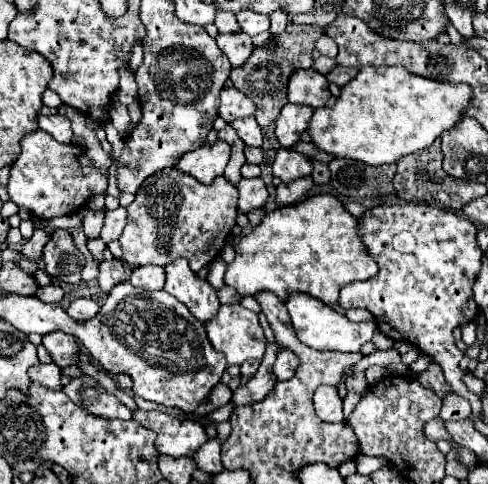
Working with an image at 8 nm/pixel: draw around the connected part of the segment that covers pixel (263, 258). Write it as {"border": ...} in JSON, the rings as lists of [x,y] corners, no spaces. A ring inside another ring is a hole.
{"border":[[[330,194],[310,196],[298,204],[268,212],[234,250],[236,258],[226,268],[224,284],[234,288],[240,296],[274,292],[286,302],[286,296],[304,292],[332,306],[338,302],[344,284],[368,280],[378,272],[378,264],[366,254],[356,234],[356,218]]]}

